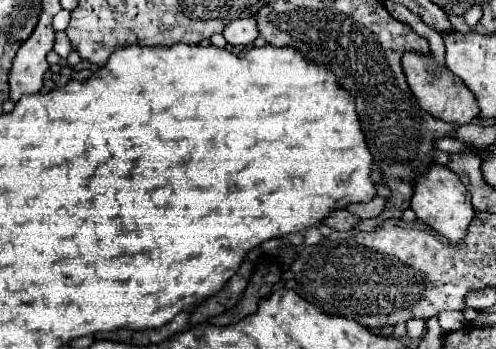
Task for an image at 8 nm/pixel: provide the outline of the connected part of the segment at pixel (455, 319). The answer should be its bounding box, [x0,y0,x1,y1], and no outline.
[439,312,465,332]

